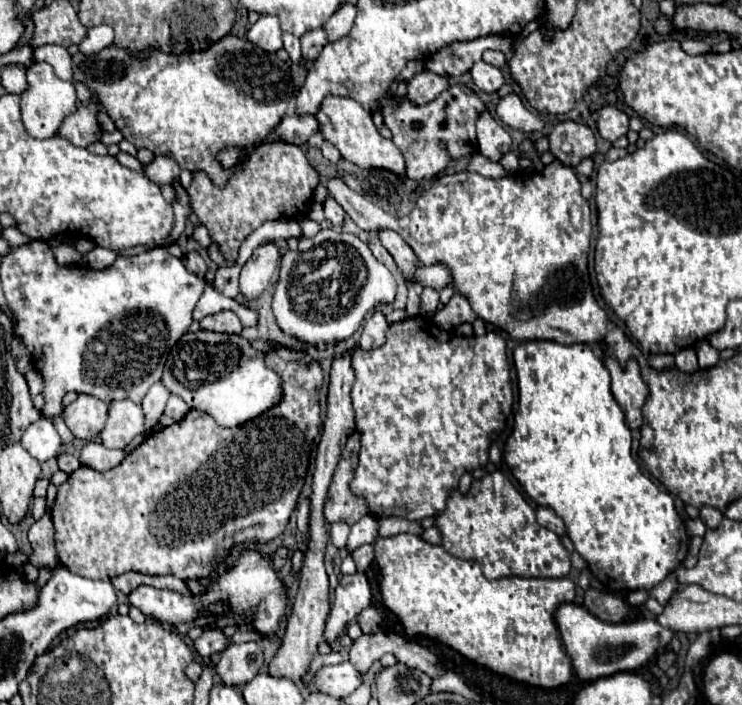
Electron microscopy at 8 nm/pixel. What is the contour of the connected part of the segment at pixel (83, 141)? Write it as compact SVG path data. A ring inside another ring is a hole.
M89 103L87 107L79 107L73 115L69 115L63 121L59 135L77 147L87 147L89 143L99 141L101 129L97 123L97 111L99 103Z

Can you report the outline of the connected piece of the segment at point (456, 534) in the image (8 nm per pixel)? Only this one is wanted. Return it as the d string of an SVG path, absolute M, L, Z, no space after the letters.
M501 471L485 475L483 481L473 481L467 497L453 491L445 511L435 519L443 535L441 545L455 557L477 561L487 579L511 575L567 577L571 571L569 551L561 545L559 535L537 523L535 509Z

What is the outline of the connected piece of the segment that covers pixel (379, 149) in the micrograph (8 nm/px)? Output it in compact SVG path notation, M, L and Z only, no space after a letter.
M325 97L325 101L321 103L321 109L317 109L315 117L317 117L317 121L321 121L323 137L339 149L343 159L347 159L363 169L385 167L397 175L405 175L405 159L403 159L401 151L393 145L391 139L383 139L379 135L377 127L373 125L371 113L365 111L357 101L353 101L349 97Z

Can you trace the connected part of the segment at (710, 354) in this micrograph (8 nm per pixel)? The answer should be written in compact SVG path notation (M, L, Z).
M705 339L699 341L693 349L697 351L697 359L699 359L699 367L701 369L709 369L719 361L719 353Z

